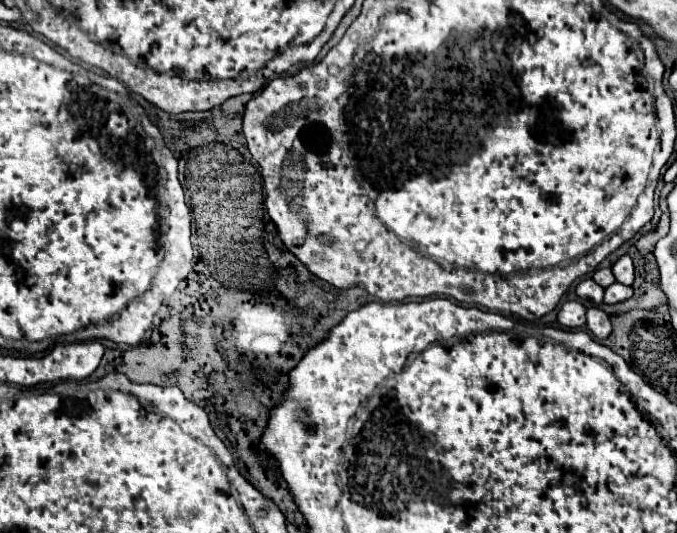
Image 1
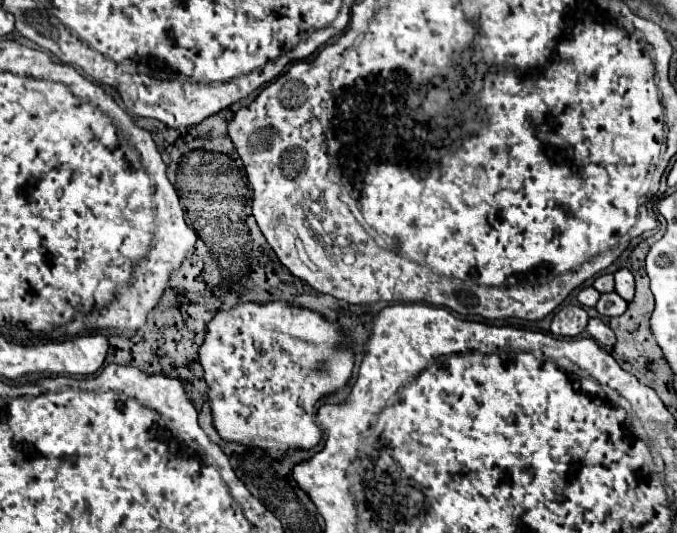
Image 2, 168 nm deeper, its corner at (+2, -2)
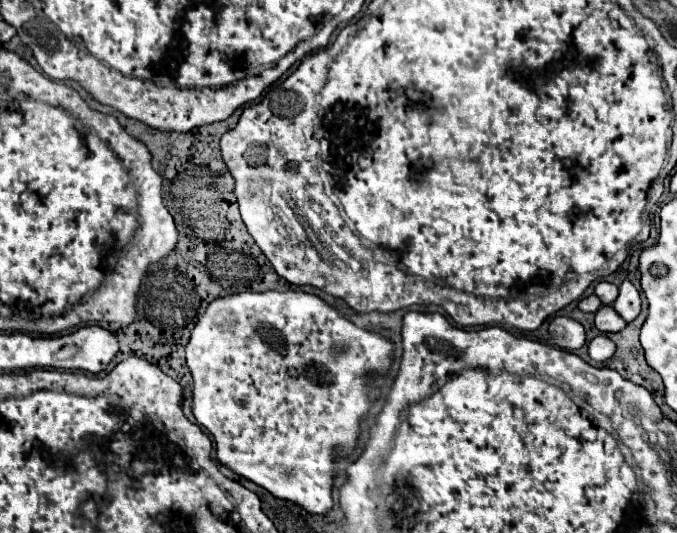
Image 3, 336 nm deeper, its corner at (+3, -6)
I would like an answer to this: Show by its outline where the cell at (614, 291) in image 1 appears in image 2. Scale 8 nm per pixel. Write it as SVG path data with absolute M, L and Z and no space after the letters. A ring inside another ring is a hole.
M611 292L611 294L601 294L595 308L601 316L615 318L615 316L621 316L627 310L627 302L621 300L621 296L617 296L615 292Z

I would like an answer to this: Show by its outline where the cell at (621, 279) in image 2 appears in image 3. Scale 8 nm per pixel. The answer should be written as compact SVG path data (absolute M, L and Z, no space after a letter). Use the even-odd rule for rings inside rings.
M624 280L620 286L618 298L612 302L616 312L626 320L632 322L640 314L640 294L630 280Z

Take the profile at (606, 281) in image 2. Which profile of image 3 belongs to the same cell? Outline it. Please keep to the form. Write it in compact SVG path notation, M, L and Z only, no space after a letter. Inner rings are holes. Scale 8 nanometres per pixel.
M602 280L602 282L596 284L596 292L594 294L602 300L602 304L612 304L616 300L616 296L618 296L618 286Z

